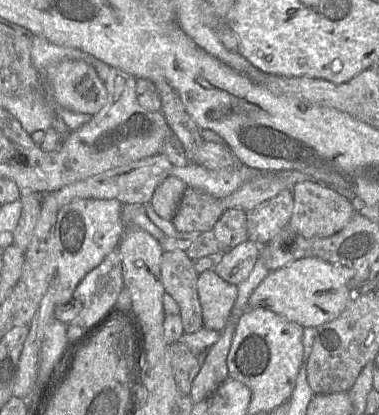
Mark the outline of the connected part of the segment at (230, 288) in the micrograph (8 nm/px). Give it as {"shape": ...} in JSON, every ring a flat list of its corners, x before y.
{"shape":[[213,269,198,276,198,296,203,326,222,332,238,295,238,286,219,277]]}

